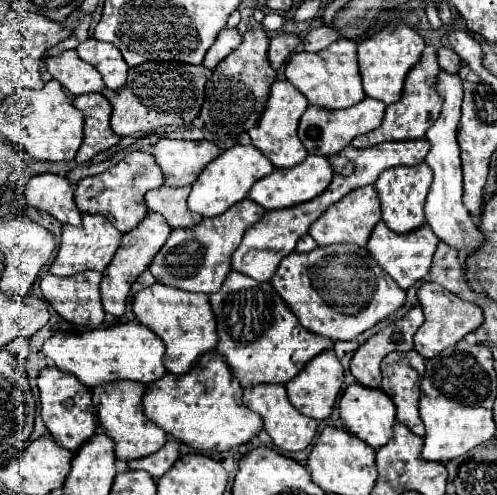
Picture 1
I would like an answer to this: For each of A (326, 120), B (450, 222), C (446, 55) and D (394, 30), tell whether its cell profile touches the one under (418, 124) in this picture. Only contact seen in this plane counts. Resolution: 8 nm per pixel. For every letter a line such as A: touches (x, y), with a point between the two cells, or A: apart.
A: touches (373, 129)
B: touches (441, 105)
C: touches (437, 58)
D: touches (406, 76)

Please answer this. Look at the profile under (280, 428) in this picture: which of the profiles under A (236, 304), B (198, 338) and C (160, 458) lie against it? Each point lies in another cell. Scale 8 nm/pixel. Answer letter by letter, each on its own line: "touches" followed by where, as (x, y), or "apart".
A: touches (264, 383)
B: apart
C: apart

